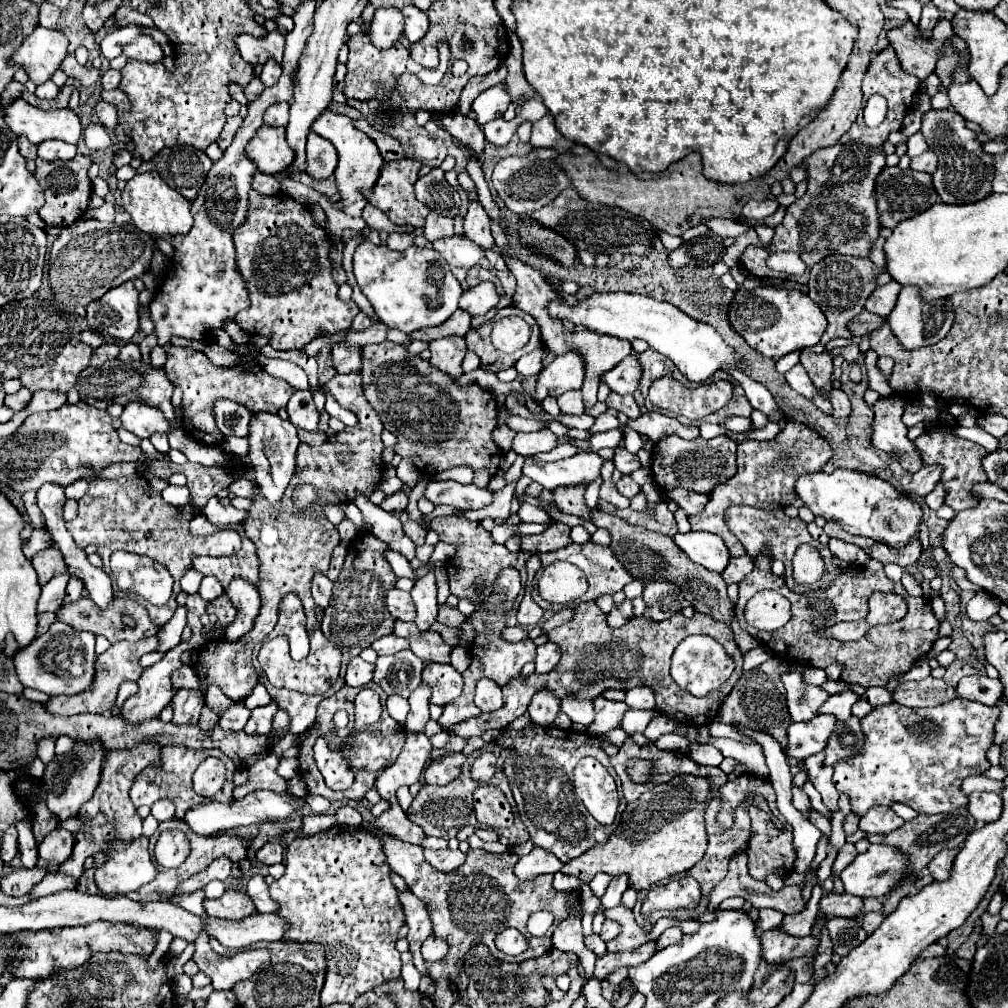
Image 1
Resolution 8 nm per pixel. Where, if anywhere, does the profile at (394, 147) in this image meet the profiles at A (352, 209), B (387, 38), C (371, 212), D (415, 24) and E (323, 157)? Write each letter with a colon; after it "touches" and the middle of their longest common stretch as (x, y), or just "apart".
A: touches (370, 138)
B: apart
C: apart
D: apart
E: apart

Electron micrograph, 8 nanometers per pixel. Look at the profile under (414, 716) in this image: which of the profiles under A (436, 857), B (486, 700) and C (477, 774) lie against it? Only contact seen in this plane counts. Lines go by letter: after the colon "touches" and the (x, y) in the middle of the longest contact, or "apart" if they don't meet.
A: apart
B: apart
C: apart

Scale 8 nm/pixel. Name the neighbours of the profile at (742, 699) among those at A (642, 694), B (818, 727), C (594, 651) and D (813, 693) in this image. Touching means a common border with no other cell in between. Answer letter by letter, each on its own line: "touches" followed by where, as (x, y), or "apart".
A: apart
B: touches (787, 735)
C: touches (728, 694)
D: touches (785, 695)

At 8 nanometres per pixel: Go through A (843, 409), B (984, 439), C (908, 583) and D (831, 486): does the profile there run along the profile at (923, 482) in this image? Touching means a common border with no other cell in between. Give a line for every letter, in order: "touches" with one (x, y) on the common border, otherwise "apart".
A: apart
B: apart
C: apart
D: touches (904, 491)

